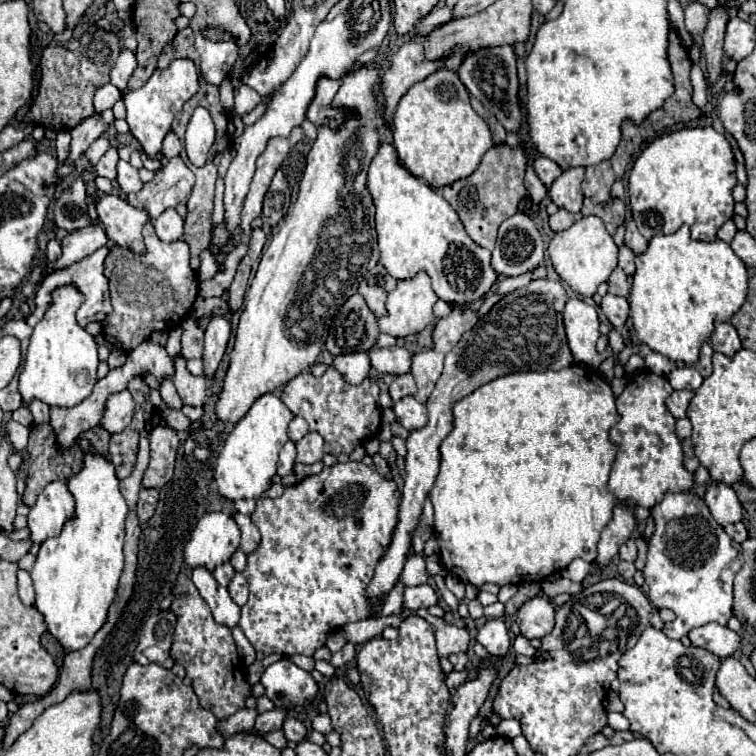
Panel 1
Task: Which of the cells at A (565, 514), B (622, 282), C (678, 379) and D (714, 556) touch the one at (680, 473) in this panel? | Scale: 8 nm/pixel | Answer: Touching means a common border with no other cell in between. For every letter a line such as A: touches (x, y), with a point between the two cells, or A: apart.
A: touches (608, 479)
B: apart
C: touches (669, 383)
D: touches (665, 494)

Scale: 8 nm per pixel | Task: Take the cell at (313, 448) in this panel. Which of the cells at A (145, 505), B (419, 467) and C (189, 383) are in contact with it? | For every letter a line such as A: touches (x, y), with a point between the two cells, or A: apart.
A: apart
B: apart
C: apart

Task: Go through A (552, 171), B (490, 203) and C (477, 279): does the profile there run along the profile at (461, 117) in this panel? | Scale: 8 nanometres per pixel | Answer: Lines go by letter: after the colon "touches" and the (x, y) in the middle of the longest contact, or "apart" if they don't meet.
A: apart
B: touches (471, 173)
C: touches (421, 178)

